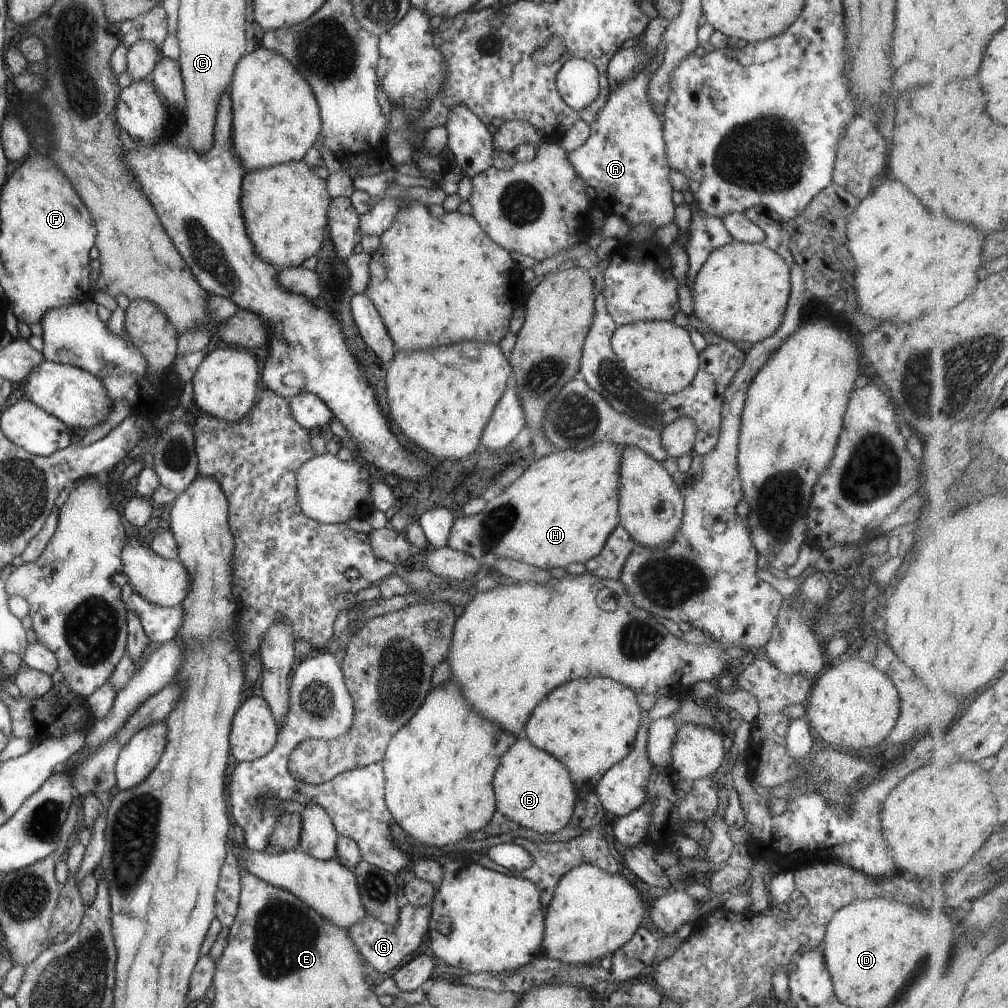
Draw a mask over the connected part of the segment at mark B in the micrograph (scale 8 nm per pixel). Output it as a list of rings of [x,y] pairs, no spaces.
[[[519,737],[499,756],[499,764],[493,772],[491,790],[496,811],[518,827],[533,830],[538,834],[553,834],[568,825],[572,816],[576,792],[563,764],[559,764],[547,752],[541,752]]]

